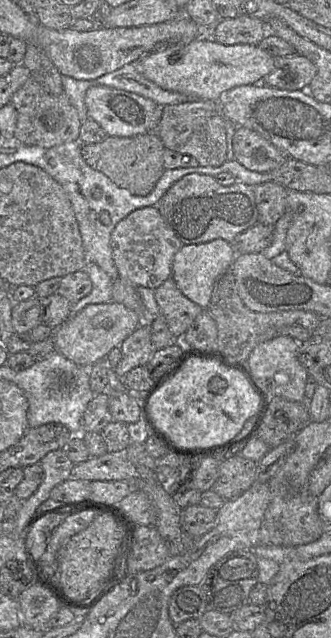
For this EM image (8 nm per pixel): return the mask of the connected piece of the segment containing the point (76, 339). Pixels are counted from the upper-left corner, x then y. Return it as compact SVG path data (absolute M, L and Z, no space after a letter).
M110 301L104 304L91 304L82 309L73 319L67 319L54 330L52 339L55 350L82 367L106 359L109 352L121 346L143 322L142 317L124 305Z

